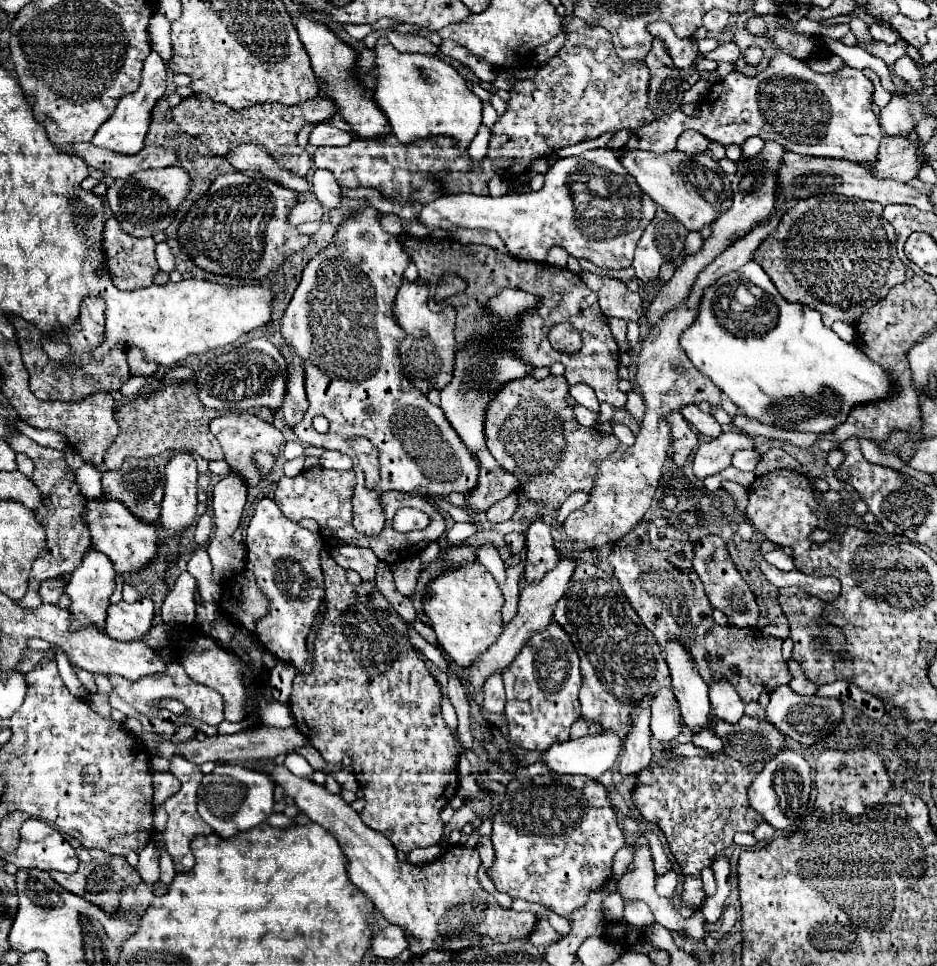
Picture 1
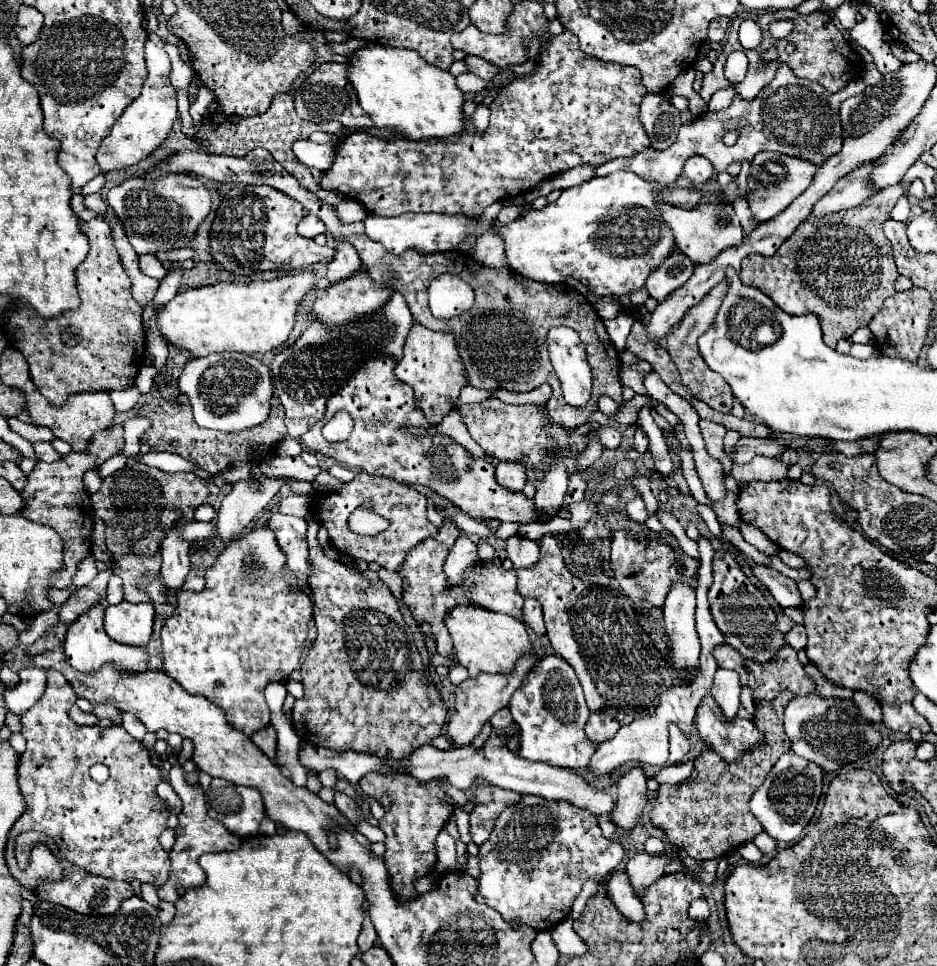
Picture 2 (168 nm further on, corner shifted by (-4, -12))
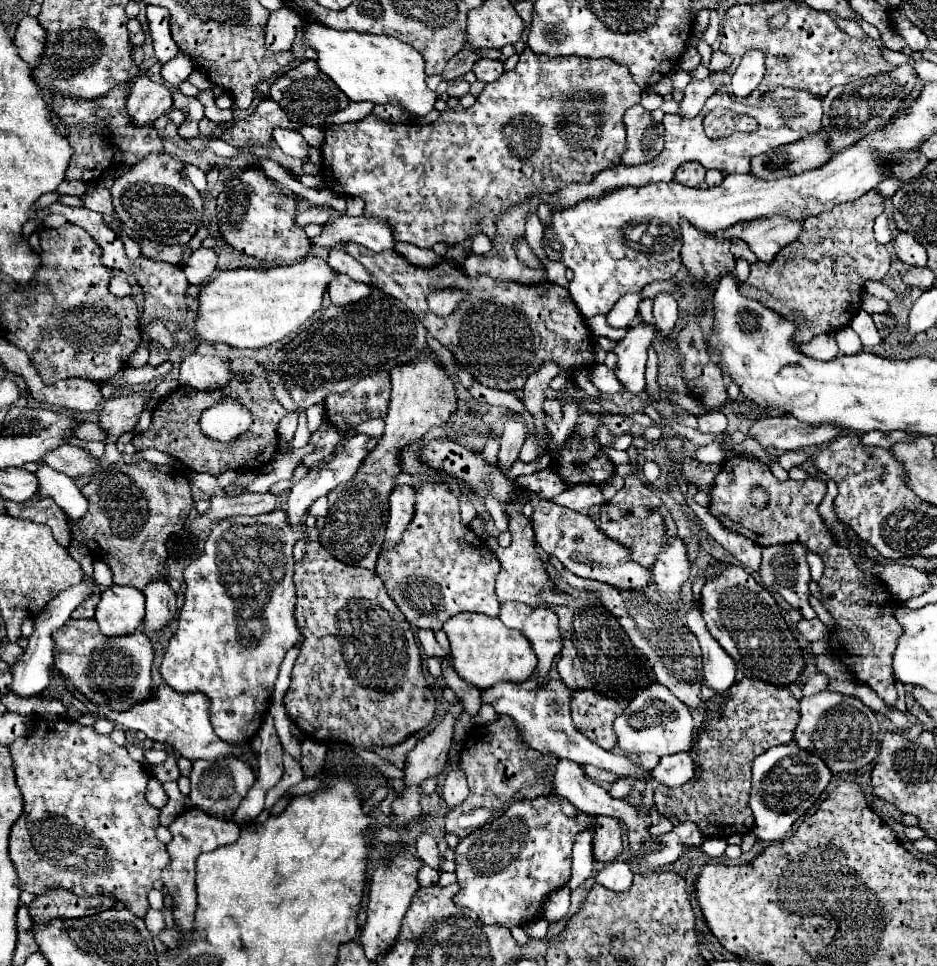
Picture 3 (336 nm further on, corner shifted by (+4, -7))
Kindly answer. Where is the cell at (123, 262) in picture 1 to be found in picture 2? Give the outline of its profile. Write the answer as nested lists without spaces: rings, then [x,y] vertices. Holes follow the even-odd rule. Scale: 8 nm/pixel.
[[[92,219],[88,223],[82,223],[82,233],[88,237],[90,251],[88,251],[88,257],[76,269],[78,295],[82,299],[78,309],[70,309],[56,317],[46,319],[46,317],[40,317],[30,305],[22,301],[12,301],[2,311],[2,331],[8,343],[14,345],[26,357],[34,385],[54,405],[62,405],[72,393],[100,391],[100,389],[114,391],[114,389],[124,389],[132,385],[146,355],[142,307],[134,301],[130,293],[132,283],[120,263],[110,225],[104,219]]]

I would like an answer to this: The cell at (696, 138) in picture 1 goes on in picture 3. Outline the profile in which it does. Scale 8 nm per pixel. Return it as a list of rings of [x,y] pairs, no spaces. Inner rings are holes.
[[[686,162],[682,164],[682,168],[676,170],[676,176],[674,180],[684,184],[684,186],[702,186],[704,184],[704,174],[706,174],[706,168],[702,168],[702,164],[694,164],[694,162]]]

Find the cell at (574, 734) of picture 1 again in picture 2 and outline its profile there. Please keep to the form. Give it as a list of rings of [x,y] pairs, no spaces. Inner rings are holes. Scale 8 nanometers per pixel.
[[[596,711],[590,713],[586,723],[586,735],[590,741],[596,741],[596,743],[612,739],[618,729],[620,729],[620,723],[614,717],[606,713],[596,713]]]

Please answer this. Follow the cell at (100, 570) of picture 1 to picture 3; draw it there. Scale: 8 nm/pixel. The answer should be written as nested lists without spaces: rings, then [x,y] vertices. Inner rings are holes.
[[[94,618],[70,620],[62,630],[54,634],[54,644],[54,666],[66,678],[70,678],[74,688],[80,690],[88,700],[96,704],[108,704],[112,710],[126,710],[150,696],[150,668],[154,650],[142,630],[118,638],[108,638],[98,630]]]

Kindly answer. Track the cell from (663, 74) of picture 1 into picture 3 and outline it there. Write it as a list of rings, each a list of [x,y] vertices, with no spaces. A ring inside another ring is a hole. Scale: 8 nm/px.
[[[642,104],[628,108],[624,114],[624,124],[628,132],[628,150],[622,154],[624,164],[642,164],[660,154],[664,146],[664,128],[662,122],[652,120],[650,110]]]

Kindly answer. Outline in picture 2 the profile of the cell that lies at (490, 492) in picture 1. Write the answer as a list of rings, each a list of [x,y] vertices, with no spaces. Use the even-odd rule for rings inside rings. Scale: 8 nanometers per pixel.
[[[500,461],[496,465],[496,477],[500,485],[506,485],[514,491],[522,491],[526,483],[526,465],[522,461]]]

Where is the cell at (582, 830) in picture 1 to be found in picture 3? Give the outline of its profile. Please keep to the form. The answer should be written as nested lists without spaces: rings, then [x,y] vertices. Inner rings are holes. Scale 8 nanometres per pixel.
[[[554,794],[514,802],[502,816],[494,816],[456,846],[460,892],[454,902],[474,910],[484,924],[512,928],[538,920],[548,894],[570,880],[574,838],[592,828],[592,816],[578,812],[568,800]]]

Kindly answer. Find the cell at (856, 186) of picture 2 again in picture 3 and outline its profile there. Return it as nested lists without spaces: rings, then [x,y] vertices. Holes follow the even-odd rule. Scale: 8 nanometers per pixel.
[[[772,216],[770,220],[748,220],[746,224],[734,224],[734,228],[726,228],[724,236],[726,238],[736,236],[736,238],[748,242],[748,246],[758,256],[758,260],[770,262],[780,248],[784,248],[786,244],[790,244],[790,242],[794,242],[798,238],[798,234],[802,232],[804,220],[806,218],[802,218],[802,220],[786,220],[786,216]]]

